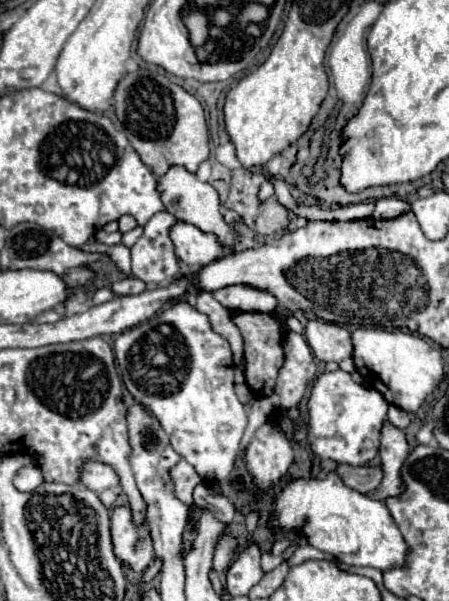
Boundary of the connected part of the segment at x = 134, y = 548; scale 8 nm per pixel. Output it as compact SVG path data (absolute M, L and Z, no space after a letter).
M128 504L114 506L110 534L116 558L132 572L144 572L154 560L154 548L148 522L134 524Z

